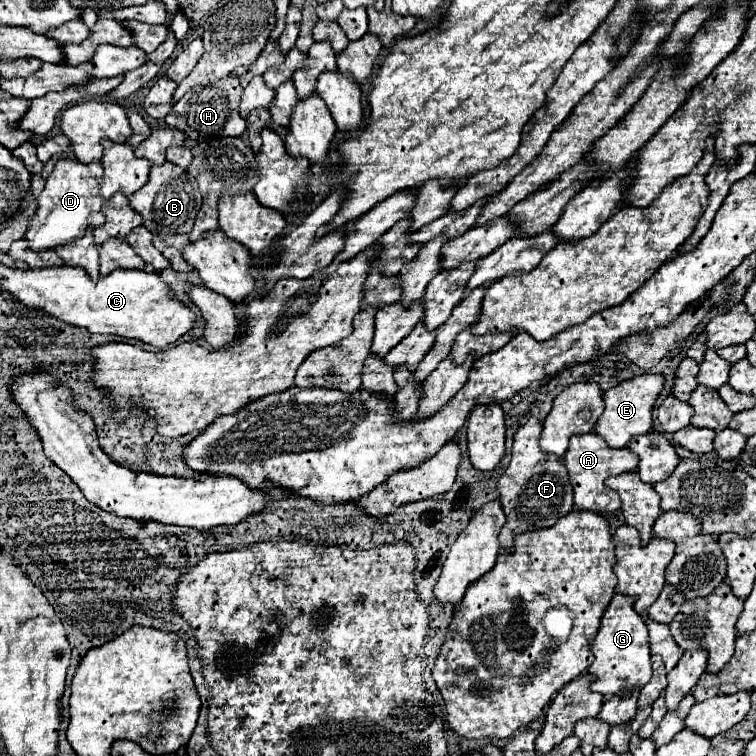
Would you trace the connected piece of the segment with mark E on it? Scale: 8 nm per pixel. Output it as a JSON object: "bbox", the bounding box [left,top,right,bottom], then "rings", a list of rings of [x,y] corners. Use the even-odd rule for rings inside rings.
{"bbox":[595,375,665,447],"rings":[[[639,375],[619,383],[617,387],[605,391],[605,411],[597,421],[595,431],[611,445],[611,447],[625,447],[633,437],[649,433],[653,427],[653,405],[659,393],[663,391],[665,379],[663,375]]]}

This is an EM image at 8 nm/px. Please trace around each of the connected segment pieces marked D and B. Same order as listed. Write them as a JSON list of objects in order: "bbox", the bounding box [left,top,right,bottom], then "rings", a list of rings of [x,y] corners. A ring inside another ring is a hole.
[{"bbox":[25,159,103,251],"rings":[[[75,159],[57,161],[55,169],[47,177],[45,189],[37,197],[37,211],[27,225],[25,239],[29,249],[43,251],[43,249],[51,249],[51,247],[75,241],[83,237],[91,225],[103,223],[103,215],[101,215],[103,197],[99,191],[101,175],[103,175],[103,169],[101,165],[95,165],[95,163],[85,165]]]},{"bbox":[129,161,201,239],"rings":[[[165,161],[163,165],[151,167],[149,181],[143,185],[143,189],[129,197],[129,205],[143,217],[143,227],[161,239],[169,235],[189,235],[195,223],[195,215],[201,207],[201,191],[193,175],[189,175],[179,165]]]}]

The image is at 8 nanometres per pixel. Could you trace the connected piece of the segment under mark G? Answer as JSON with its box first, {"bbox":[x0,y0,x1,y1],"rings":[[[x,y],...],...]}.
{"bbox":[589,593,653,699],"rings":[[[617,593],[601,619],[597,639],[591,643],[591,651],[595,655],[595,661],[589,667],[589,673],[595,677],[593,691],[605,695],[605,699],[609,699],[611,695],[623,695],[625,687],[643,687],[653,673],[649,653],[649,631],[641,615],[635,613],[633,603],[635,597]]]}

